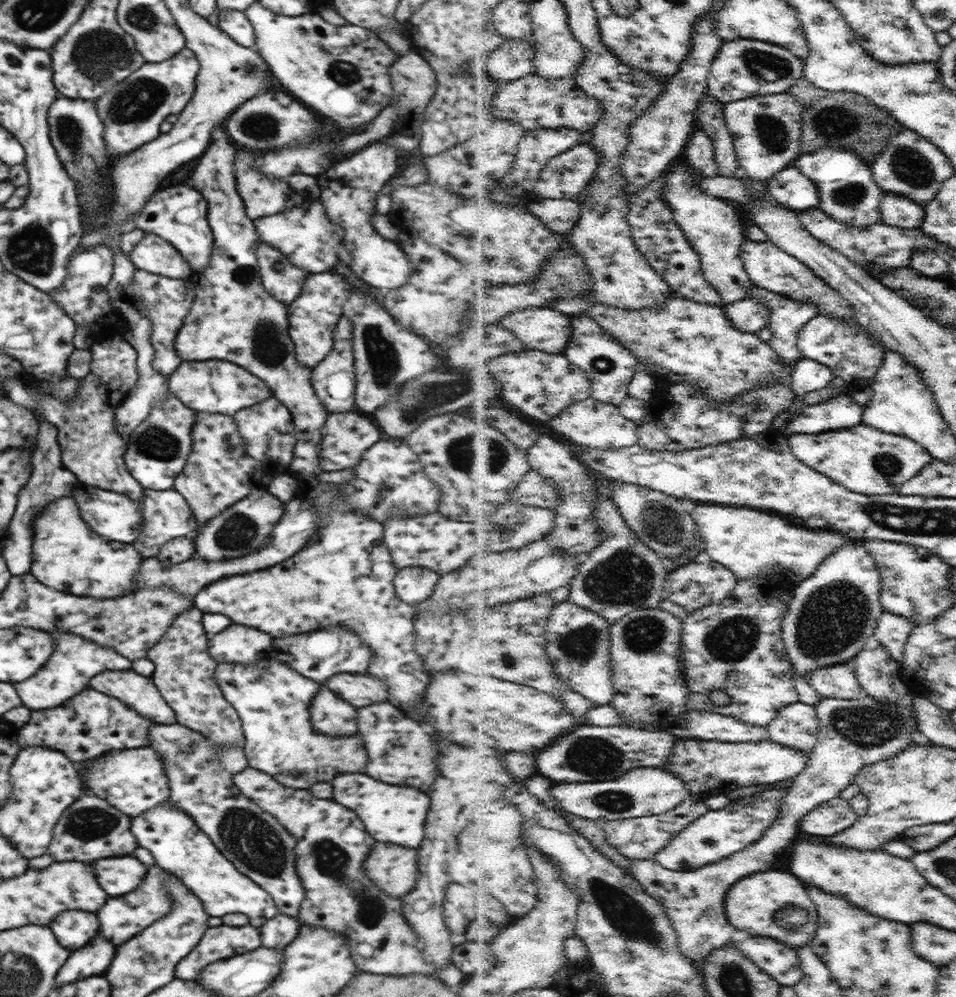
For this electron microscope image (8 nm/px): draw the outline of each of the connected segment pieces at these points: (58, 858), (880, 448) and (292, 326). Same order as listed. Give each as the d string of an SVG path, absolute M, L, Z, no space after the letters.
M82 794L61 814L59 822L53 828L52 841L47 852L52 854L56 862L90 862L96 858L132 854L139 847L130 830L130 820L131 817L128 818L127 814L102 798Z
M866 423L857 427L820 434L795 434L790 438L794 454L816 470L854 492L893 495L916 478L932 461L933 455L913 438L892 434Z
M332 272L310 273L303 282L302 294L294 302L288 304L288 334L295 344L295 355L298 358L298 363L304 365L304 367L310 367L313 370L330 354L333 347L333 332L339 318L343 316L344 302L348 302L350 292L355 290L355 288L350 288L350 284L350 282L344 282L342 277L338 274L332 274Z

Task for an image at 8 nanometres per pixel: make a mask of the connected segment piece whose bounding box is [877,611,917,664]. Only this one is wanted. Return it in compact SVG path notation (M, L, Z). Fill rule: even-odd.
M886 611L879 622L877 637L902 664L906 660L906 647L917 624L901 614Z

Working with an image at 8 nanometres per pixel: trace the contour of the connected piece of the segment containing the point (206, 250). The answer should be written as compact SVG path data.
M178 184L157 190L145 207L133 218L120 225L122 234L132 230L142 230L145 234L154 234L174 246L197 276L210 266L214 249L213 232L207 219L207 200L190 184Z

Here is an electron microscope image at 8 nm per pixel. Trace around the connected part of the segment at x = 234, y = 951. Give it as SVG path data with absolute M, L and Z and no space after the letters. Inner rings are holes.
M216 926L216 928L210 928L210 930L206 930L206 934L198 942L198 946L194 946L194 950L186 958L183 958L180 964L176 965L176 979L196 981L202 970L216 960L232 958L233 955L244 954L244 952L249 953L259 946L262 946L261 934L254 926Z

